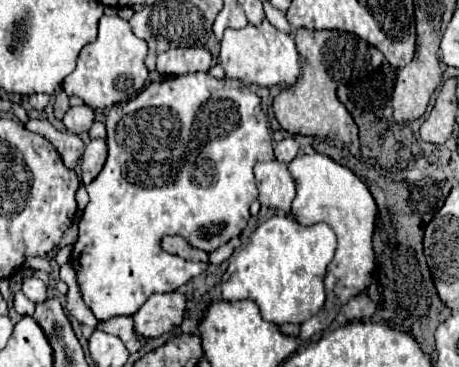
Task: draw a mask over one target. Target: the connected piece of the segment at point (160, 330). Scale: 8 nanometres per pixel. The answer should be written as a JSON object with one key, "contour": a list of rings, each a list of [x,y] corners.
{"contour":[[[156,293],[134,313],[134,329],[142,337],[164,335],[182,323],[184,309],[184,293]]]}

